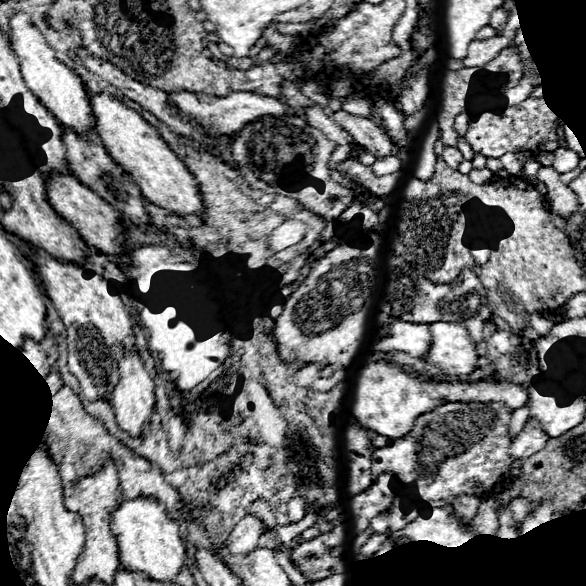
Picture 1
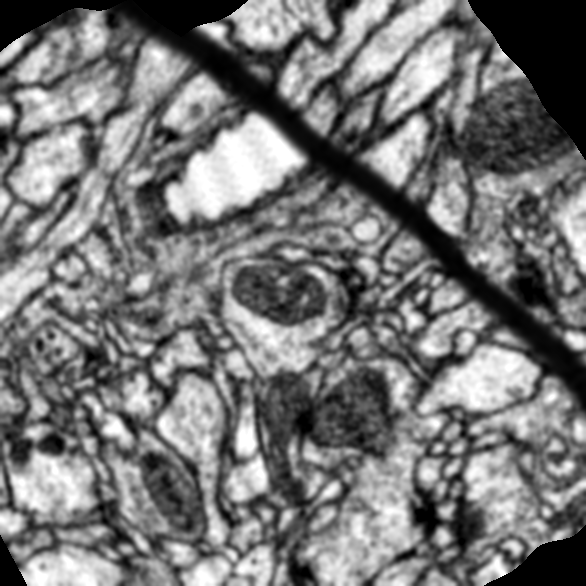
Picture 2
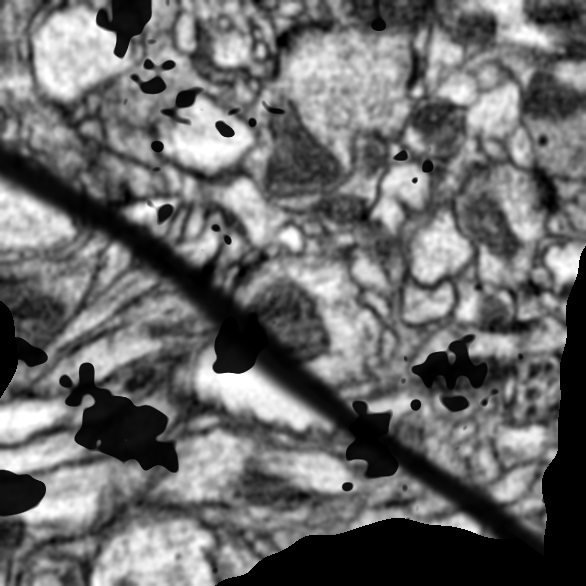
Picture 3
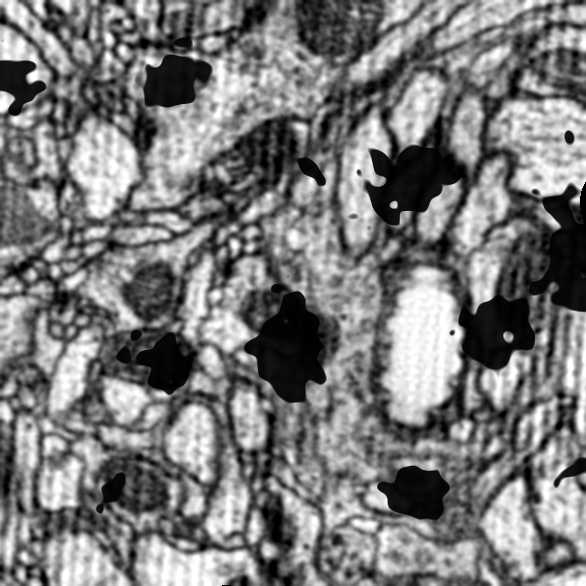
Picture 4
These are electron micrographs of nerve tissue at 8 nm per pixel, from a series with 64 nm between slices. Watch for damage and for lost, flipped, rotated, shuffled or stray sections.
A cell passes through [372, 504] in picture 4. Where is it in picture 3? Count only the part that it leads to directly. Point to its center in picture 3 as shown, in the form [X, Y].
[482, 464]

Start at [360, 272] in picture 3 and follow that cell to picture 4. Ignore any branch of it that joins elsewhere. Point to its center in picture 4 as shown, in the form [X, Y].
[212, 363]

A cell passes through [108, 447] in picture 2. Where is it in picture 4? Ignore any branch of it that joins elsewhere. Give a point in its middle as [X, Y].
[140, 493]

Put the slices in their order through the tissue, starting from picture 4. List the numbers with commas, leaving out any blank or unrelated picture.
4, 2, 1, 3

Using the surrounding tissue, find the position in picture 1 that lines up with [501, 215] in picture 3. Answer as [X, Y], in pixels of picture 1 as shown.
[454, 454]

